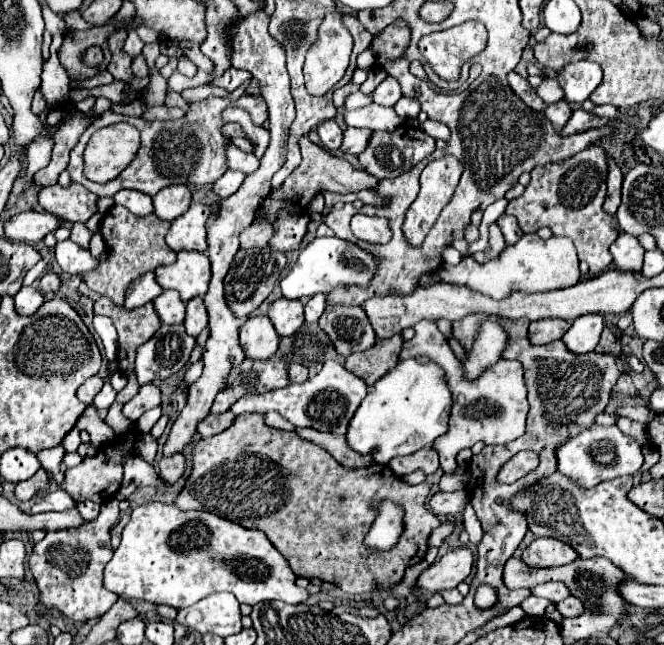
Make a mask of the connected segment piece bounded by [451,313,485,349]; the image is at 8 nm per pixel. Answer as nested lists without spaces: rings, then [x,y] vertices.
[[[471,313],[471,315],[467,315],[465,319],[459,319],[459,321],[453,321],[451,325],[453,325],[453,337],[463,345],[463,347],[471,347],[471,343],[473,343],[473,337],[475,337],[475,333],[477,333],[477,323],[481,321],[481,319],[485,319],[483,315],[477,315],[477,313]]]

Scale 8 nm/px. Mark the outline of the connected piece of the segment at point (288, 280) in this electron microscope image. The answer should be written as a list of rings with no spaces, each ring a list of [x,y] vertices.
[[[317,237],[311,241],[297,257],[291,271],[281,279],[279,287],[285,299],[309,299],[317,293],[329,293],[339,283],[345,285],[367,285],[369,279],[373,279],[377,259],[369,255],[367,251],[359,249],[353,243],[347,243],[337,237]]]

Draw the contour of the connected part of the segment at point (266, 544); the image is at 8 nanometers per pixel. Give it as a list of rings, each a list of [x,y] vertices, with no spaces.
[[[147,503],[133,509],[129,523],[123,529],[123,539],[113,559],[107,563],[105,587],[125,599],[143,599],[153,605],[169,605],[175,609],[189,607],[199,599],[215,593],[229,591],[239,603],[255,605],[259,601],[285,601],[305,603],[307,591],[295,585],[297,575],[291,571],[287,559],[271,545],[265,533],[245,529],[239,523],[227,521],[205,511],[179,511],[167,503]]]

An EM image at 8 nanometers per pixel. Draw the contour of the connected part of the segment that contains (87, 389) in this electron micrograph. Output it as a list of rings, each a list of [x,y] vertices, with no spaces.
[[[99,375],[89,377],[89,379],[77,389],[77,397],[79,397],[79,401],[83,401],[85,405],[89,405],[89,403],[93,401],[93,397],[101,391],[101,387],[103,387],[103,379],[101,379]]]

